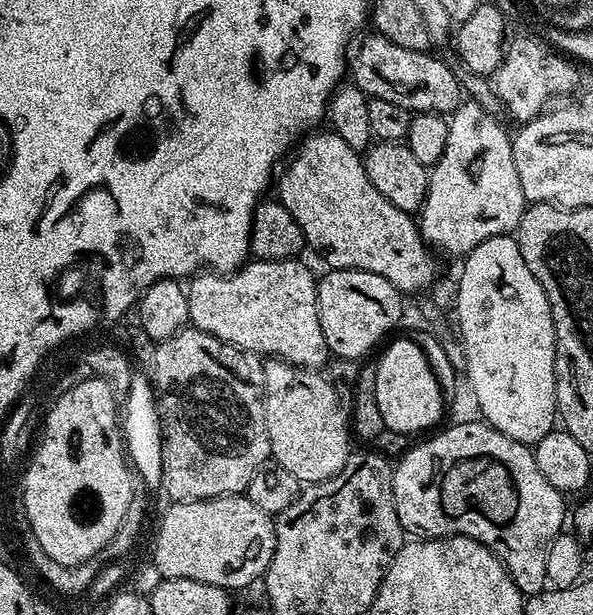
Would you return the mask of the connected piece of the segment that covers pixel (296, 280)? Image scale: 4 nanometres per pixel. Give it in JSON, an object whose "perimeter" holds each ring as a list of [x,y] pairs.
{"perimeter":[[[299,258],[252,259],[235,272],[220,274],[210,270],[200,271],[190,277],[186,285],[190,327],[200,328],[213,338],[232,344],[235,348],[241,348],[244,352],[256,353],[263,358],[278,358],[286,360],[288,364],[297,364],[301,368],[312,370],[326,365],[329,353],[325,334],[321,334],[321,322],[317,314],[317,276],[301,261]]]}

